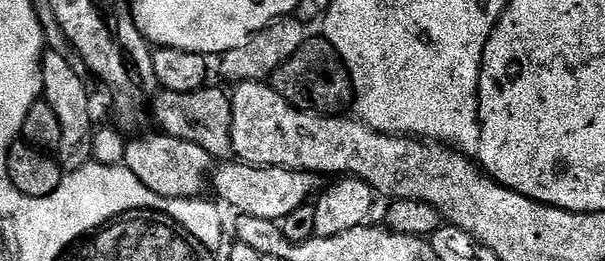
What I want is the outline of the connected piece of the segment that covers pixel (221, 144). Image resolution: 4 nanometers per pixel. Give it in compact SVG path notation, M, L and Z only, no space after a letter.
M207 86L195 92L159 91L153 97L152 118L160 124L165 135L196 142L211 158L226 158L231 155L232 142L232 106L230 96L220 89Z

